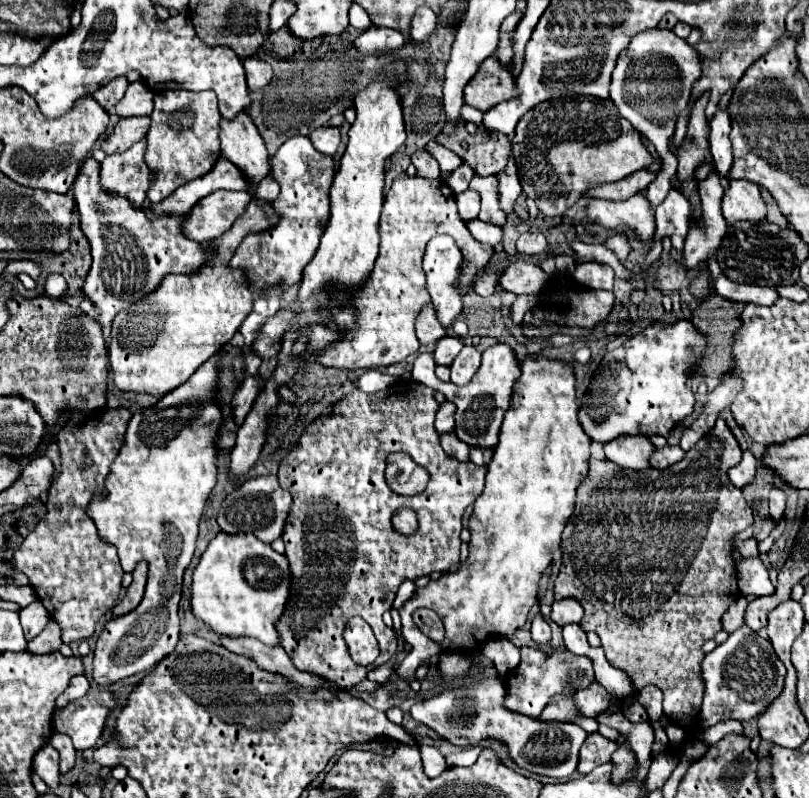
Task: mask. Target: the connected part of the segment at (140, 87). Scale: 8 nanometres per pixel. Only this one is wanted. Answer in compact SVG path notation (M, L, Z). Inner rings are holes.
M143 80L129 84L125 98L119 100L119 104L115 106L115 114L119 118L151 116L151 110L153 110L153 90Z

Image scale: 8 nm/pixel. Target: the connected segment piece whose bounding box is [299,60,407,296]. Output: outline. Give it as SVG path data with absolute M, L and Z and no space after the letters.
M401 60L391 62L383 80L371 82L355 98L357 120L349 128L349 142L341 158L339 170L331 186L331 214L327 228L321 236L321 244L303 270L303 284L299 296L311 296L321 284L329 282L341 290L363 284L379 252L379 214L383 208L383 176L385 160L393 156L405 142L405 124L401 102L397 96L397 84L405 80L407 64Z

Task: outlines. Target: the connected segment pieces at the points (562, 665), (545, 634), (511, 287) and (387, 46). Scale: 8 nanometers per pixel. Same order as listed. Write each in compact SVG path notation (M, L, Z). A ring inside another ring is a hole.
M521 648L521 662L517 668L513 668L507 676L505 676L505 700L503 706L511 712L529 716L529 718L539 718L539 714L543 712L543 708L549 704L549 700L555 694L563 694L569 684L579 690L579 688L587 688L591 682L595 682L593 676L593 664L589 658L585 656L575 656L571 652L553 652L553 654L545 654L539 648ZM569 678L569 682L567 682Z
M541 614L533 620L531 634L533 634L533 640L535 640L537 644L547 644L547 642L551 642L551 630L549 630L549 624L543 620Z
M515 260L507 266L505 274L499 280L499 286L515 296L523 296L523 294L539 296L543 290L547 290L549 276L539 266L527 260Z
M369 26L365 32L361 32L355 38L355 48L365 54L383 54L383 52L395 52L405 44L405 36L399 30L391 28L379 28Z

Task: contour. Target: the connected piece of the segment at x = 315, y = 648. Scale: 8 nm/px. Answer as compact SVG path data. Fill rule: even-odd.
M399 380L383 392L363 392L353 388L347 396L335 402L327 414L313 420L299 442L287 452L279 464L279 484L293 496L289 516L283 528L285 556L291 566L291 592L281 618L275 622L279 632L279 644L285 648L293 664L301 672L333 680L345 690L353 688L367 678L369 670L385 664L397 650L397 638L391 628L381 620L383 612L393 606L397 588L405 580L417 580L437 570L447 570L459 562L459 534L463 530L463 514L483 492L485 470L473 462L455 462L447 458L439 446L439 434L435 434L433 420L439 410L435 390L415 380ZM393 452L409 454L419 466L429 472L427 488L417 496L399 496L385 482L385 460ZM411 506L419 518L417 534L403 536L393 530L391 516L395 508ZM361 616L371 624L377 640L381 642L381 654L371 666L359 666L351 660L347 644L343 640L343 628L347 618Z

